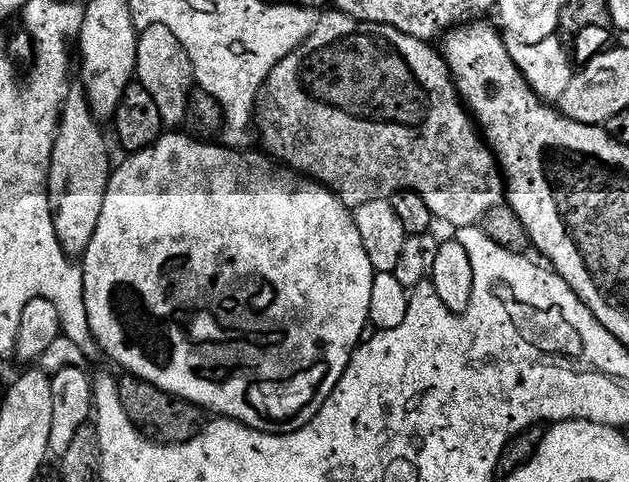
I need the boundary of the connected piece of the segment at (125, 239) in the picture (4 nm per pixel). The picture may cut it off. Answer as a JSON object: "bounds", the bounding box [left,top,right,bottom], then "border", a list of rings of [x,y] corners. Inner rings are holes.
{"bounds":[81,132,376,434],"border":[[[167,132],[167,133],[164,133],[164,135],[163,135],[163,137],[162,137],[162,138],[158,138],[158,140],[157,140],[157,141],[155,141],[155,143],[154,143],[154,144],[152,144],[152,145],[151,145],[151,146],[150,146],[150,147],[149,147],[149,148],[145,148],[145,149],[144,149],[144,150],[136,150],[136,151],[134,151],[134,153],[132,153],[132,154],[131,154],[131,155],[130,155],[130,156],[127,156],[127,159],[125,159],[125,160],[124,160],[124,162],[123,162],[123,163],[121,163],[121,164],[120,164],[120,166],[119,166],[119,163],[118,163],[118,165],[116,165],[116,166],[115,166],[115,167],[114,167],[114,169],[112,169],[112,172],[111,172],[111,179],[110,179],[110,180],[109,180],[109,188],[108,188],[108,189],[107,189],[107,191],[106,191],[106,192],[105,192],[105,208],[101,208],[101,220],[97,220],[97,232],[93,232],[93,240],[92,240],[92,241],[91,241],[91,243],[90,243],[90,244],[89,244],[89,248],[88,248],[88,249],[87,249],[87,252],[86,252],[86,254],[84,254],[84,255],[82,255],[82,258],[81,258],[81,265],[82,265],[82,268],[83,268],[83,279],[84,279],[84,280],[85,280],[85,308],[86,308],[86,309],[87,309],[87,311],[88,311],[88,312],[89,312],[89,328],[93,328],[93,336],[94,336],[94,337],[95,337],[95,339],[97,339],[97,340],[98,340],[98,342],[99,342],[99,346],[100,346],[100,348],[102,348],[102,350],[103,350],[103,352],[104,352],[104,355],[106,355],[106,357],[107,357],[107,358],[108,358],[108,359],[109,359],[109,358],[110,358],[110,357],[111,357],[111,358],[112,358],[112,360],[113,360],[113,361],[115,361],[115,362],[116,362],[116,364],[117,364],[117,365],[119,365],[119,366],[124,366],[124,368],[125,368],[125,369],[127,369],[127,370],[124,370],[124,371],[126,371],[126,373],[127,373],[127,374],[128,374],[128,375],[131,375],[131,376],[134,376],[134,377],[137,377],[137,378],[140,378],[140,379],[141,379],[141,380],[145,380],[145,381],[146,381],[146,382],[148,382],[148,383],[149,383],[149,384],[153,384],[153,385],[154,385],[154,386],[156,386],[156,387],[157,387],[157,388],[161,388],[161,389],[162,389],[162,390],[164,390],[164,391],[165,391],[165,392],[169,392],[169,393],[170,393],[170,394],[176,394],[176,395],[177,395],[177,397],[179,397],[179,398],[183,398],[183,399],[184,399],[184,400],[186,400],[186,401],[187,401],[187,402],[192,402],[192,403],[193,403],[193,404],[194,404],[194,405],[195,405],[195,406],[201,406],[201,407],[203,407],[203,409],[204,409],[204,411],[207,411],[207,412],[210,412],[210,413],[211,413],[211,410],[212,410],[212,412],[213,412],[213,413],[215,413],[215,414],[212,414],[212,415],[215,415],[215,416],[222,416],[222,417],[224,417],[224,418],[230,418],[230,419],[231,419],[231,421],[233,421],[233,422],[242,422],[242,423],[243,423],[243,425],[245,425],[245,426],[248,426],[248,427],[249,427],[249,428],[253,428],[253,429],[254,429],[254,430],[260,430],[260,431],[261,431],[261,432],[265,432],[265,433],[266,433],[266,434],[292,434],[292,432],[294,432],[294,430],[300,430],[300,429],[301,429],[301,428],[302,428],[302,427],[303,427],[303,426],[307,426],[307,425],[308,425],[308,424],[310,424],[310,423],[311,423],[311,421],[312,421],[312,420],[313,420],[313,419],[314,419],[314,418],[315,418],[315,417],[316,417],[316,416],[317,416],[317,412],[318,412],[318,411],[319,411],[319,409],[321,409],[321,407],[322,407],[322,406],[323,406],[323,405],[324,405],[324,404],[325,404],[325,400],[326,400],[326,399],[327,399],[327,397],[328,397],[328,396],[329,396],[329,395],[331,395],[331,394],[332,394],[332,390],[333,390],[333,388],[335,388],[335,387],[336,387],[336,386],[337,386],[337,384],[338,384],[338,383],[339,383],[339,382],[340,382],[340,380],[341,380],[341,376],[343,376],[343,375],[344,375],[344,372],[345,372],[345,368],[347,368],[347,367],[348,367],[348,364],[350,364],[350,362],[351,362],[351,358],[352,358],[352,356],[353,356],[353,354],[354,354],[354,353],[355,353],[355,349],[356,349],[356,347],[357,347],[357,346],[358,346],[358,345],[360,345],[360,342],[361,342],[361,341],[362,341],[362,338],[363,338],[363,337],[364,337],[364,334],[363,334],[363,332],[364,332],[364,330],[365,330],[365,328],[366,328],[366,329],[367,329],[367,327],[368,327],[368,324],[369,324],[369,321],[370,321],[370,318],[369,318],[369,316],[368,316],[368,314],[369,314],[369,303],[370,303],[370,301],[371,301],[371,299],[372,299],[372,290],[373,290],[373,280],[374,280],[374,279],[375,279],[375,276],[376,276],[376,272],[375,272],[375,270],[374,270],[374,269],[373,269],[373,268],[372,268],[372,264],[371,264],[371,263],[370,263],[370,261],[369,261],[369,256],[368,256],[368,253],[367,253],[367,251],[366,251],[366,250],[365,250],[365,246],[364,246],[364,245],[363,245],[363,243],[362,243],[362,241],[361,241],[361,234],[360,234],[360,233],[359,233],[359,231],[358,231],[358,229],[357,229],[357,224],[356,224],[356,220],[355,220],[355,215],[354,215],[354,211],[353,211],[353,210],[352,210],[352,209],[351,209],[351,208],[350,208],[350,207],[348,207],[348,206],[346,206],[346,205],[344,205],[344,203],[343,203],[343,202],[342,202],[342,200],[341,200],[341,199],[340,199],[340,198],[338,198],[338,197],[336,197],[336,195],[335,195],[335,194],[334,194],[334,193],[332,193],[332,191],[331,191],[331,190],[329,190],[329,189],[328,189],[328,188],[327,188],[327,187],[326,187],[326,186],[320,186],[320,185],[318,185],[318,184],[316,184],[316,183],[315,183],[315,182],[314,182],[314,181],[311,181],[311,180],[308,180],[308,179],[307,179],[307,178],[306,178],[306,177],[303,177],[303,176],[300,176],[300,175],[299,175],[299,174],[298,174],[298,173],[296,173],[296,171],[294,171],[294,170],[292,170],[292,169],[290,169],[290,168],[288,168],[288,167],[287,167],[287,166],[286,166],[286,165],[283,165],[283,164],[280,164],[280,163],[279,163],[279,162],[278,162],[278,161],[275,161],[275,160],[272,160],[272,159],[271,159],[271,158],[270,158],[270,157],[268,157],[268,155],[267,155],[267,154],[266,154],[266,153],[263,153],[263,152],[258,152],[258,153],[259,153],[259,154],[247,154],[247,153],[251,153],[251,152],[244,152],[244,151],[243,151],[243,150],[242,150],[242,149],[239,149],[239,148],[232,148],[232,147],[230,147],[230,146],[225,146],[225,145],[222,145],[222,144],[216,144],[216,143],[215,143],[215,142],[214,142],[214,141],[211,141],[211,140],[196,140],[196,139],[195,139],[195,138],[194,138],[194,137],[191,137],[191,135],[190,135],[190,134],[188,134],[188,133],[186,133],[186,132]]]}

